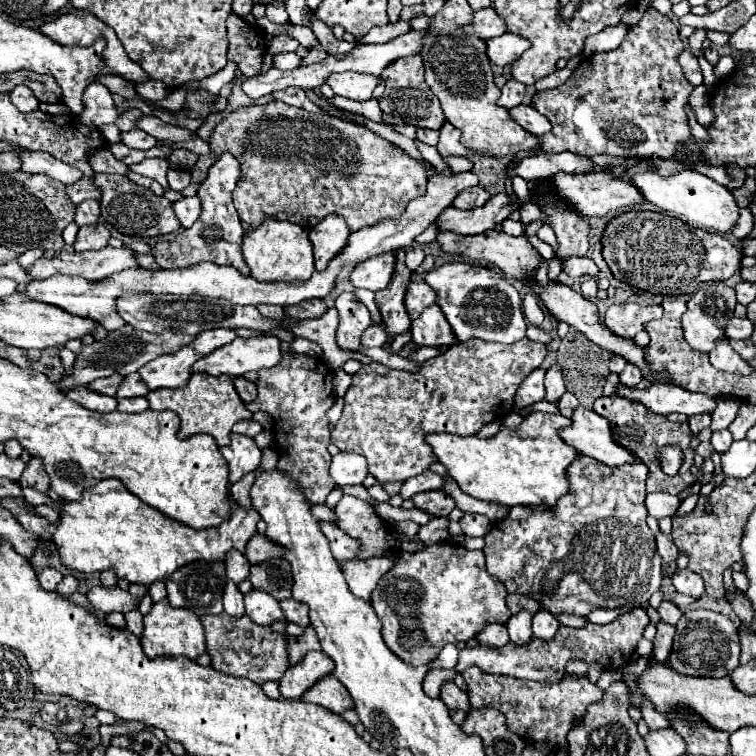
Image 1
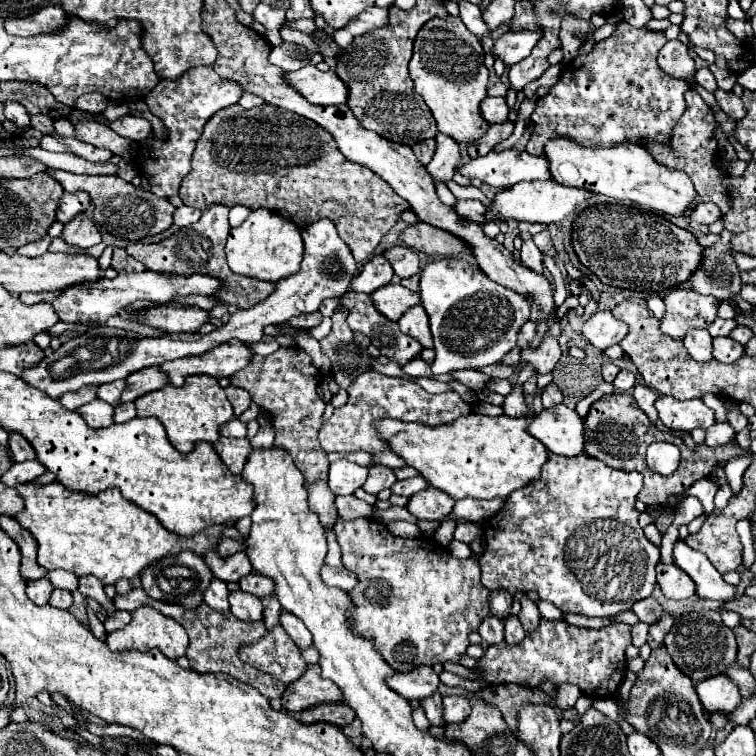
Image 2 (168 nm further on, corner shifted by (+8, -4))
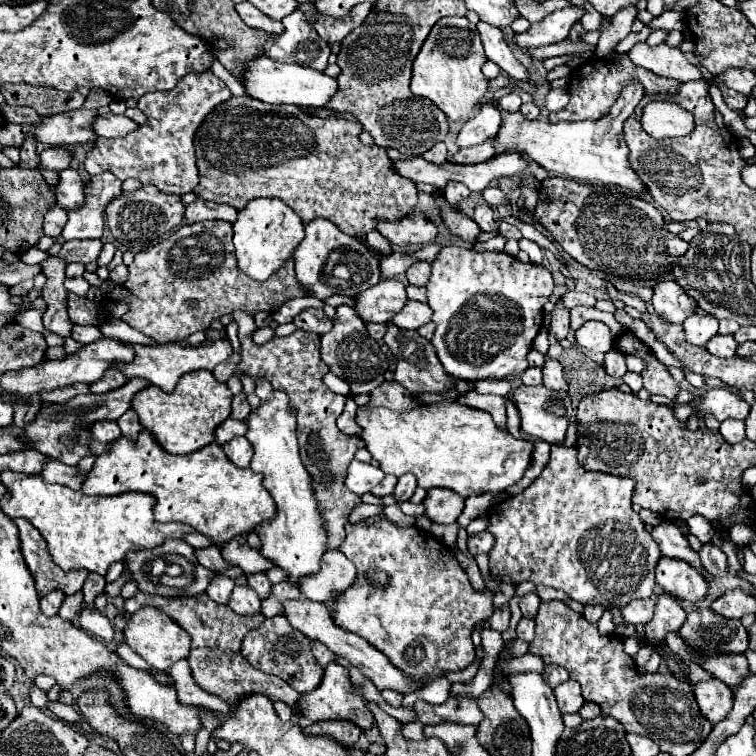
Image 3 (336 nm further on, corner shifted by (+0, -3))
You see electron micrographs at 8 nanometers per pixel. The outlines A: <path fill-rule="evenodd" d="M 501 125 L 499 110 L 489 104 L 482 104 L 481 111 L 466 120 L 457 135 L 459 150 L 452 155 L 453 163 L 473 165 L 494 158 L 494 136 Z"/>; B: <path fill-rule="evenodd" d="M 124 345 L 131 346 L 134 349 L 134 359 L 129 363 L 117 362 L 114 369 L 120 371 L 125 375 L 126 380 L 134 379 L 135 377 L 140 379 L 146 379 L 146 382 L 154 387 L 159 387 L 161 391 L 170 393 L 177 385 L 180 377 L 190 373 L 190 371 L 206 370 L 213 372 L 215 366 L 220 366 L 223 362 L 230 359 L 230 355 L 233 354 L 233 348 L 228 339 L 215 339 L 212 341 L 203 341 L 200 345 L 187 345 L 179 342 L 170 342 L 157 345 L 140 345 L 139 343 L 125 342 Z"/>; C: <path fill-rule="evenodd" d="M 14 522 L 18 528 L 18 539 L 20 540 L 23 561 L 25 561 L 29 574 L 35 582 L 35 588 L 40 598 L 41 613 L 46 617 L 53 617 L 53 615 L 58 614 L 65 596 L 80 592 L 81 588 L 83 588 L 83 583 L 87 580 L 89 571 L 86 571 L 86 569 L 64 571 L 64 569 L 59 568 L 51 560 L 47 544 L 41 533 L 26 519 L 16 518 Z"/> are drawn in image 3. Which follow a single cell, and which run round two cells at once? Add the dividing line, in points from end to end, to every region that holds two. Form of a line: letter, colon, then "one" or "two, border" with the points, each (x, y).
A: two, border (493, 138), (486, 138), (479, 144), (459, 149)
B: one
C: two, border (65, 595), (60, 590), (55, 589), (40, 598)

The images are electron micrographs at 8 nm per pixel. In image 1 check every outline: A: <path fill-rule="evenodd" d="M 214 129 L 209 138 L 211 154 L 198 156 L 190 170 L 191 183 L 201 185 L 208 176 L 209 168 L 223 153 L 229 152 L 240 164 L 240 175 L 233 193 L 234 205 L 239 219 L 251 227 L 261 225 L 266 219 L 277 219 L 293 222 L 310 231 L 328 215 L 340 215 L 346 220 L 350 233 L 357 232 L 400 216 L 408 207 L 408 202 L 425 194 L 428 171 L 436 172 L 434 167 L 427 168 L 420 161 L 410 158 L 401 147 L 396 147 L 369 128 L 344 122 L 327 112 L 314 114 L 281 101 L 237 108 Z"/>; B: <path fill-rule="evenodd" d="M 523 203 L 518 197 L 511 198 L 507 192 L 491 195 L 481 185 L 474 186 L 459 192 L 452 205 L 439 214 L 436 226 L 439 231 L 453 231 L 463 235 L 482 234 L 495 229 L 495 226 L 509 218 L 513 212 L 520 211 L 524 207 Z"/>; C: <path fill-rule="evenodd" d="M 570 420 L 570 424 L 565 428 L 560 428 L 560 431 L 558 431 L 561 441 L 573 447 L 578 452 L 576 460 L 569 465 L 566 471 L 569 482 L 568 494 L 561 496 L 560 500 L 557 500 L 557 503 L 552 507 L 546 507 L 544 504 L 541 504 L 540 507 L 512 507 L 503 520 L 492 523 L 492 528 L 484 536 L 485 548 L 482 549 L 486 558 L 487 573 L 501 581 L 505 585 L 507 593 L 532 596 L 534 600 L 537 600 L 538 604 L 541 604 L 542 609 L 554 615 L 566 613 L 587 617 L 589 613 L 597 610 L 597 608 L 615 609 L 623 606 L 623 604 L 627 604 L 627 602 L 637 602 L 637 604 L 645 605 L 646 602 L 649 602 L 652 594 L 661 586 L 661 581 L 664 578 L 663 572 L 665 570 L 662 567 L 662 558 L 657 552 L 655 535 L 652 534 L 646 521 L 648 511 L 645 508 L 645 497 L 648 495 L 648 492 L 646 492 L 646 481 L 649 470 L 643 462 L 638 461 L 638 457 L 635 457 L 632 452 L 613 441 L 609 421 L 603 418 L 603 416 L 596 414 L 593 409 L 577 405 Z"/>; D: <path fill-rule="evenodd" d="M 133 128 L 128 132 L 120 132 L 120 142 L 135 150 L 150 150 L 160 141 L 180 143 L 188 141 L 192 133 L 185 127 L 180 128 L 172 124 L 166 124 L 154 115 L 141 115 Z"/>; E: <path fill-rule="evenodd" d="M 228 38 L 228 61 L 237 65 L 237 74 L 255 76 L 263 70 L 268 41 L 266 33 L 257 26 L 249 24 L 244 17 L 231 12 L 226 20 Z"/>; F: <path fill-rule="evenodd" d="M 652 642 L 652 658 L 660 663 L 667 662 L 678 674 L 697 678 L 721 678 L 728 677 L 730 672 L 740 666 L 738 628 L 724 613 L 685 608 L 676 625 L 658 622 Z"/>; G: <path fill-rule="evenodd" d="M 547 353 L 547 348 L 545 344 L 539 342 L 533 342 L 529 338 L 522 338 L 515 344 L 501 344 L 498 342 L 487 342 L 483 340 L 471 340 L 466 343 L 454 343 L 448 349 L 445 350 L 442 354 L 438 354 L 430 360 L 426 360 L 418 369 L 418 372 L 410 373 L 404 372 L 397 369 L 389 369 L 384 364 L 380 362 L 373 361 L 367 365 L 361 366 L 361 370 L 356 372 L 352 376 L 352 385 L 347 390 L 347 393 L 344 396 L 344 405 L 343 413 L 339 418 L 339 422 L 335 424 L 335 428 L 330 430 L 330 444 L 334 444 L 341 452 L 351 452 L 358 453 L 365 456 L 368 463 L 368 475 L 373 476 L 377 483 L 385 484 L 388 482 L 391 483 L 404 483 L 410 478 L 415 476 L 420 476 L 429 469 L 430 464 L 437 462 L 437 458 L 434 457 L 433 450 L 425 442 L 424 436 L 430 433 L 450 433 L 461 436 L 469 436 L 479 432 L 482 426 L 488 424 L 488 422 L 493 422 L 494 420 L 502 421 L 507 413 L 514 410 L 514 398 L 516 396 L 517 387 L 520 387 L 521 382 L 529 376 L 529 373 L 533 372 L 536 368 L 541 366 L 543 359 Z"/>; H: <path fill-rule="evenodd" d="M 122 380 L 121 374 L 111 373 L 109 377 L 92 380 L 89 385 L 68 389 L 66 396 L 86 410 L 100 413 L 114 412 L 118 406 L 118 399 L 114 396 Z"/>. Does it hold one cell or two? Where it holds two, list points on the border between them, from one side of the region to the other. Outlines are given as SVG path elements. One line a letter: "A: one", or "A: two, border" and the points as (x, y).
A: one
B: two, border (492, 195), (478, 207), (470, 209), (459, 209), (452, 204)
C: two, border (578, 455), (587, 455), (613, 466), (637, 461)
D: two, border (136, 128), (143, 129), (158, 142)
E: one
F: two, border (676, 625), (672, 643), (667, 661)
G: one
H: two, border (88, 385), (87, 387), (90, 390), (113, 397)

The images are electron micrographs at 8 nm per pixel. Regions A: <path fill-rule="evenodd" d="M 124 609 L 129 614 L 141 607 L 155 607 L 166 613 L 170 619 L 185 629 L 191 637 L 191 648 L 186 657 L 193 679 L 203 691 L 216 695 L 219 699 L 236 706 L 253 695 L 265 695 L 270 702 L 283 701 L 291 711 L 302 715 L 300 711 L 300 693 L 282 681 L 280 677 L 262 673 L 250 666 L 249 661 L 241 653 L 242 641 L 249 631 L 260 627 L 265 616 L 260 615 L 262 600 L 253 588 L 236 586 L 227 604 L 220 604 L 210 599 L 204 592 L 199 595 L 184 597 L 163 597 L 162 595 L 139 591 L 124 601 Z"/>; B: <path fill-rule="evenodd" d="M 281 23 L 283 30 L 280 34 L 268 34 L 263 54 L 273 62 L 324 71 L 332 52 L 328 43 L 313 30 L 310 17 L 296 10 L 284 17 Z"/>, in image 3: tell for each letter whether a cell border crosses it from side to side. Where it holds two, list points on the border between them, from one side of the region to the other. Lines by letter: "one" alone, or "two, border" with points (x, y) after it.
A: two, border (225, 604), (238, 614), (259, 614)
B: one

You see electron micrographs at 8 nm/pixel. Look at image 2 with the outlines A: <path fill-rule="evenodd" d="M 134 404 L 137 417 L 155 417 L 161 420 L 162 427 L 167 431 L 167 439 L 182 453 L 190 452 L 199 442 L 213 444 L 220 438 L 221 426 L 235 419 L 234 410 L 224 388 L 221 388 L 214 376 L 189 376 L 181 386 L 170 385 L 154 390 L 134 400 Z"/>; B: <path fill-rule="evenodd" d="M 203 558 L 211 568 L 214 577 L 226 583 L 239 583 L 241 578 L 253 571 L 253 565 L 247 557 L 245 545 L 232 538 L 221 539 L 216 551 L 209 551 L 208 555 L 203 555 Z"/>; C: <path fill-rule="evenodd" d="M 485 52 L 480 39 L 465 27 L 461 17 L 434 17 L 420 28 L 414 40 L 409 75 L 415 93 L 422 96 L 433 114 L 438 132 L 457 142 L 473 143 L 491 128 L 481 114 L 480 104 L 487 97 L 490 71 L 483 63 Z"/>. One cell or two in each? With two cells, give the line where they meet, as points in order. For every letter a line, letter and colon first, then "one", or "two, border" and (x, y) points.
A: one
B: two, border (244, 549), (224, 557), (220, 557), (216, 550)
C: one

